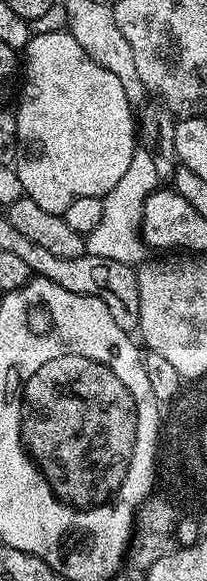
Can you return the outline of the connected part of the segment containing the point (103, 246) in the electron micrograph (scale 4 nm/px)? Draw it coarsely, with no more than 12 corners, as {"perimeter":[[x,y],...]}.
{"perimeter":[[147,149],[103,197],[87,256],[139,266],[146,199],[160,184]]}

